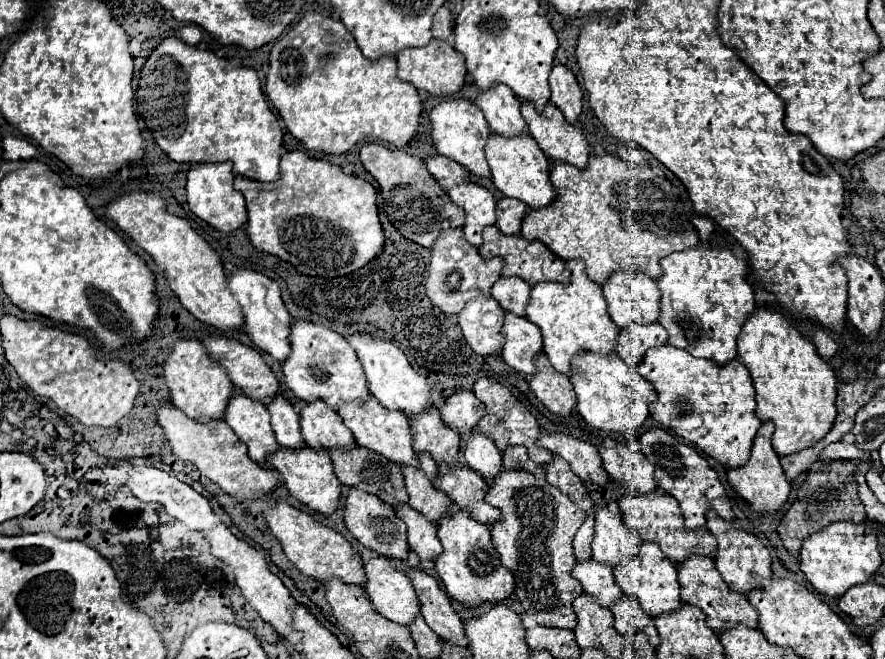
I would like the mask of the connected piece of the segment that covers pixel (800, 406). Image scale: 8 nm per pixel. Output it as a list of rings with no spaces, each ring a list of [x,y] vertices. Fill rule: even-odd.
[[[758,305],[752,315],[746,317],[742,333],[738,335],[738,359],[746,363],[754,381],[756,415],[776,425],[772,447],[778,455],[790,455],[810,447],[830,431],[836,417],[836,375],[820,357],[814,343],[806,339],[784,313]]]

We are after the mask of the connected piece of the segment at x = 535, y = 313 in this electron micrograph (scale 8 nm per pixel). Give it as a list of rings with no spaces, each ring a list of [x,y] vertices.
[[[570,259],[566,267],[572,273],[570,283],[536,283],[530,293],[530,303],[526,307],[526,317],[540,327],[544,339],[544,353],[548,355],[554,369],[560,373],[570,375],[570,359],[578,351],[598,351],[598,353],[612,353],[616,349],[616,337],[620,329],[608,315],[606,299],[602,295],[602,287],[590,281],[584,273],[584,263]]]

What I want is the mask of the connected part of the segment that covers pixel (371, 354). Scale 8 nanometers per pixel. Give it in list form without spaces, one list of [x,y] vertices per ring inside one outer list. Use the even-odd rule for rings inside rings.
[[[366,331],[350,333],[346,337],[346,341],[354,347],[358,359],[362,363],[370,393],[384,407],[400,409],[400,411],[406,411],[406,415],[414,415],[416,411],[422,411],[426,405],[432,403],[432,397],[430,397],[430,389],[432,387],[426,383],[426,379],[420,373],[416,373],[412,369],[412,365],[408,363],[406,355],[404,355],[404,351],[400,347],[396,347],[392,341],[374,337],[372,333],[366,333]]]

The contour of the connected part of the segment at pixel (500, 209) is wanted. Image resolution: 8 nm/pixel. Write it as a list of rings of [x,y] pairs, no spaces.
[[[510,197],[498,199],[498,203],[496,203],[496,227],[506,235],[520,233],[520,221],[522,221],[526,211],[528,211],[528,205],[518,201],[518,199],[510,199]]]

